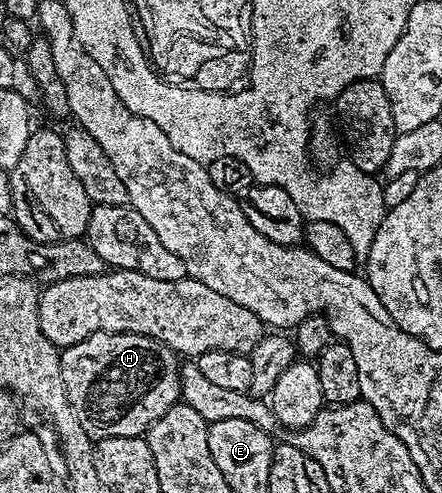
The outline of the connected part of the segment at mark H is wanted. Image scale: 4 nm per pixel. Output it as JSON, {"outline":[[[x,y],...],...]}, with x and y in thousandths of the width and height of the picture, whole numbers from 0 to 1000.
{"outline":[[[206,677],[138,714],[138,757],[170,848],[179,848],[179,864],[213,897],[233,888],[326,886],[337,866],[410,811],[400,716],[324,677]]]}

